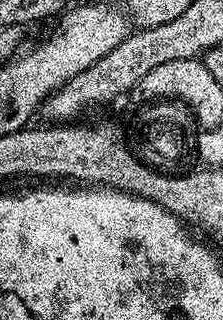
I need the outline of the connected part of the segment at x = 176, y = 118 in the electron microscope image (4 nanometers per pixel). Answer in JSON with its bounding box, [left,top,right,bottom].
[126,98,198,173]

